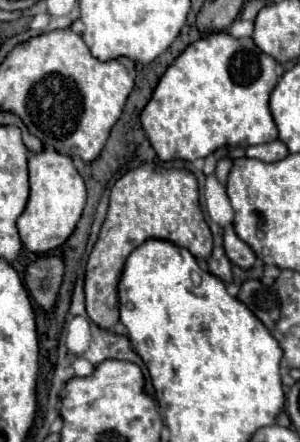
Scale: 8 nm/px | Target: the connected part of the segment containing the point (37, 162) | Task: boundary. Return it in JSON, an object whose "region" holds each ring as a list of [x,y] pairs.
{"region":[[[44,149],[28,157],[30,197],[24,213],[18,217],[18,233],[24,247],[32,253],[44,253],[62,245],[74,231],[86,205],[86,185],[72,159],[54,149]]]}

